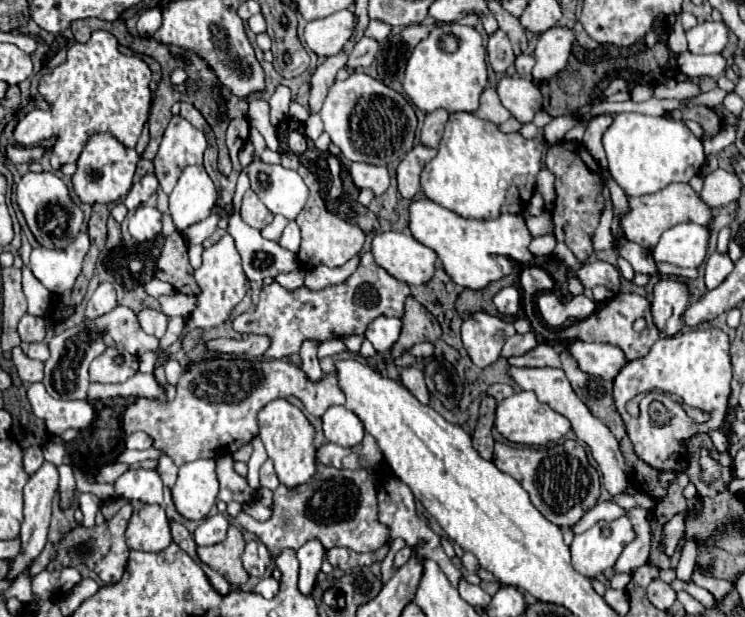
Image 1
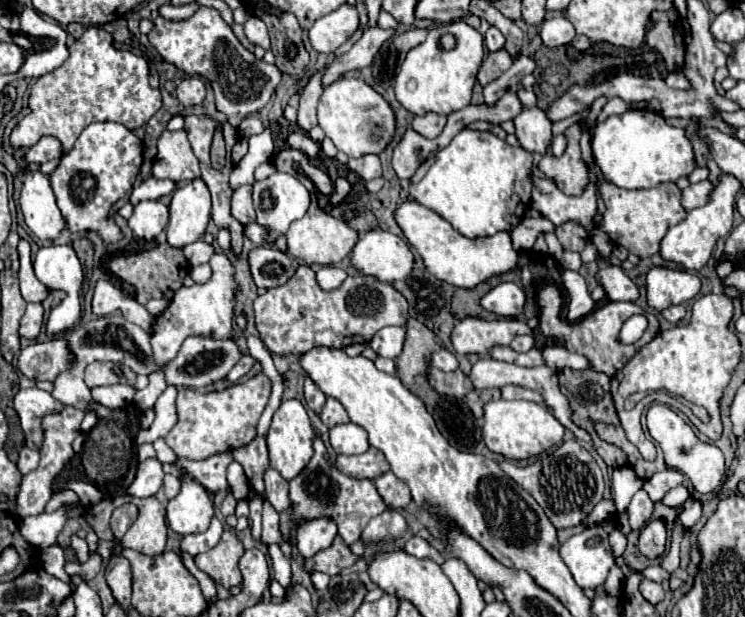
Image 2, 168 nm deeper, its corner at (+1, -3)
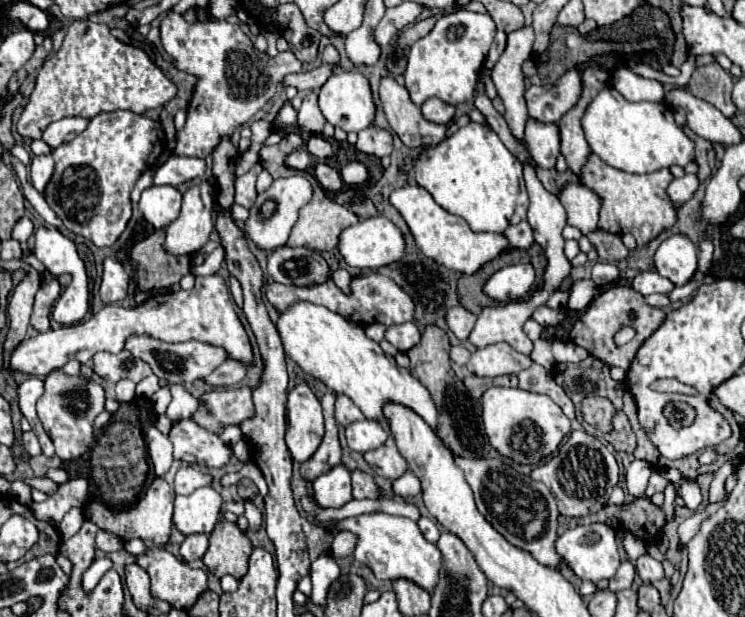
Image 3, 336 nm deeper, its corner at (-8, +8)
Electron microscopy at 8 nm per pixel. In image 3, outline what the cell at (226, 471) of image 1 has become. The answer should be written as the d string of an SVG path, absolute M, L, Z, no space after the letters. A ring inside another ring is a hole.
M190 418L174 422L168 436L174 444L174 458L186 464L222 468L230 460L230 448L216 434L206 432Z

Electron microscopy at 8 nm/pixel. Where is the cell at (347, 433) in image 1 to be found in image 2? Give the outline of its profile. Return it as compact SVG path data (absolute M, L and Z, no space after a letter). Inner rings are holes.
M341 423L329 429L329 439L335 453L343 455L359 455L369 449L367 431L355 423Z

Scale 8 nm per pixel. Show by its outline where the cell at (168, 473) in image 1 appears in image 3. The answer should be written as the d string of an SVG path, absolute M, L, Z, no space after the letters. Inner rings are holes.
M182 466L176 472L176 478L174 478L176 494L186 494L188 496L190 492L194 492L200 486L212 486L212 476L200 472L194 466Z

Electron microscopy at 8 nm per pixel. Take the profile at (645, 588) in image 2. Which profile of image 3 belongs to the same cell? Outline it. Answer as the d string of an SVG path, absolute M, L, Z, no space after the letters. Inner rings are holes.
M642 554L636 562L634 562L634 568L638 572L638 576L642 578L642 582L650 584L654 580L660 580L664 578L664 570L662 570L662 564L654 558L650 558L648 554Z

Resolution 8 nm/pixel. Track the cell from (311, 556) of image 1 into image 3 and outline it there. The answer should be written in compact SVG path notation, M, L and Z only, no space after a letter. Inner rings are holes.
M338 464L318 476L312 482L314 500L324 508L340 508L352 500L350 470L346 464Z

